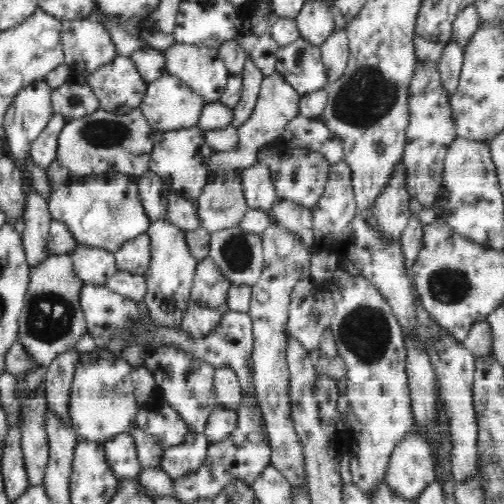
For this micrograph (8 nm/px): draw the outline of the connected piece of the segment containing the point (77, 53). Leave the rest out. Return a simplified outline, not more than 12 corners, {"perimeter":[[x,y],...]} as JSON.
{"perimeter":[[93,17],[61,23],[64,62],[94,72],[118,56]]}

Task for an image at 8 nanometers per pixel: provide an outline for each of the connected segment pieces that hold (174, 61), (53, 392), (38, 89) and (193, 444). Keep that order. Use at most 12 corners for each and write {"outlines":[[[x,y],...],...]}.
{"outlines":[[[175,42],[166,70],[205,103],[230,73],[217,48]],[[79,352],[56,356],[45,371],[49,409],[67,424]],[[36,80],[5,113],[6,155],[32,188],[26,160],[56,113],[51,88]],[[190,433],[163,449],[160,467],[172,479],[196,472],[211,442]]]}

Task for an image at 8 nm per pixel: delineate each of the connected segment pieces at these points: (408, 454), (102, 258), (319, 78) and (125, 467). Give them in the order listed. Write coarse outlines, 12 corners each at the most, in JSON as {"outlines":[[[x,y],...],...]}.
{"outlines":[[[410,433],[394,446],[384,483],[413,503],[437,481],[433,451]],[[78,245],[69,256],[85,284],[106,285],[114,253]],[[279,46],[275,70],[301,96],[326,88],[321,47]],[[122,432],[103,443],[118,481],[136,479],[143,468],[135,442]]]}

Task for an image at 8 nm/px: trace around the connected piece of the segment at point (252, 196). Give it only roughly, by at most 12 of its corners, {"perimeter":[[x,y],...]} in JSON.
{"perimeter":[[268,166],[241,172],[249,208],[269,211],[280,200]]}

